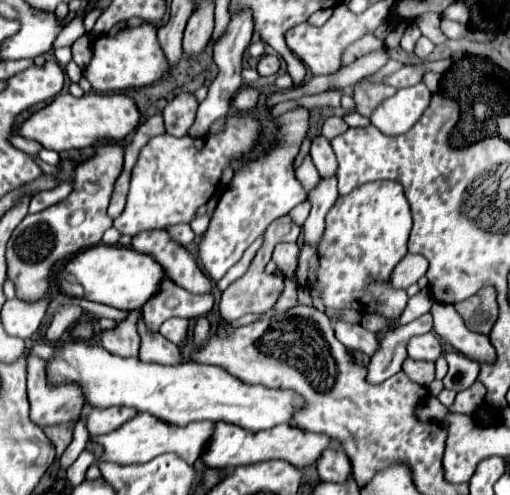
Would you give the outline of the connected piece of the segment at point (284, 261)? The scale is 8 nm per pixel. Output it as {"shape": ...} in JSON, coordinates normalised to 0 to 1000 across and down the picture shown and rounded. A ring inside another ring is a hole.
{"shape":[[[545,491],[537,503],[537,515],[533,515],[533,527],[541,531],[553,560],[565,568],[576,568],[580,576],[584,576],[584,564],[580,564],[584,511],[588,511],[584,491]]]}

